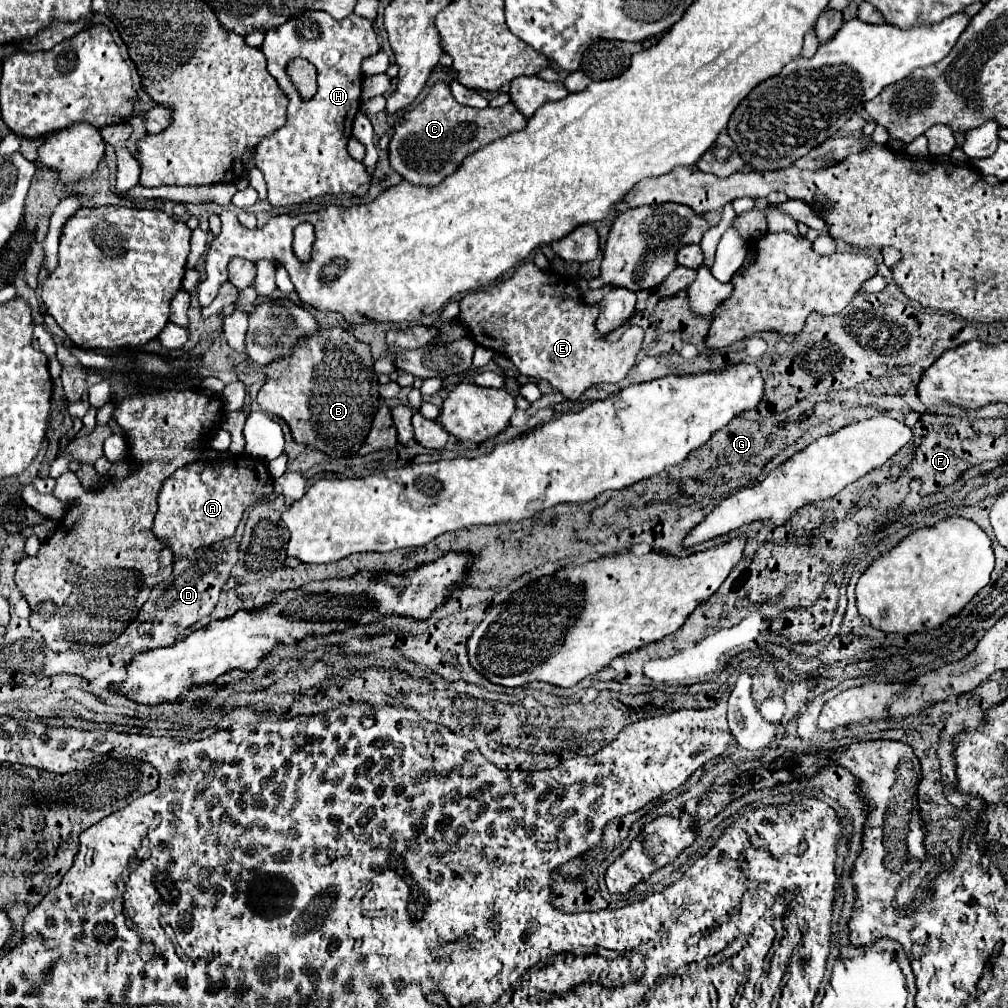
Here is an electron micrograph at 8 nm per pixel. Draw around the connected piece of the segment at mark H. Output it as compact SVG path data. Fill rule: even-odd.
M307 12L265 32L261 52L267 58L267 70L289 94L287 124L265 136L261 146L255 148L255 162L269 190L269 204L291 206L323 194L345 192L363 196L369 190L369 174L361 162L349 156L347 142L351 138L351 124L361 108L361 60L379 50L373 22L357 14L335 20L325 12ZM293 58L305 58L317 70L317 94L311 100L299 96L287 74L287 64Z

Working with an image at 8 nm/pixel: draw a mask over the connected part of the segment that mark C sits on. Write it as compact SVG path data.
M435 82L425 96L425 100L413 110L405 112L403 118L395 124L395 134L389 142L389 160L391 168L401 174L411 184L435 186L445 176L453 174L465 156L491 144L497 138L503 138L511 132L519 132L527 126L527 118L513 106L513 102L501 108L471 108L459 104L449 84Z

